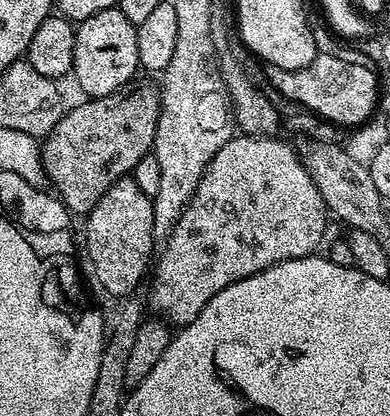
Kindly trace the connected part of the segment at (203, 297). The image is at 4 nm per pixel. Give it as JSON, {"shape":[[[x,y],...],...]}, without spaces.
{"shape":[[[237,134],[230,141],[226,141],[226,145],[222,145],[222,149],[218,149],[218,153],[214,153],[214,157],[210,161],[210,165],[204,170],[202,181],[198,185],[194,199],[190,200],[186,205],[186,209],[180,214],[180,220],[174,225],[174,229],[163,240],[161,249],[154,259],[154,270],[150,275],[150,283],[152,279],[152,288],[146,294],[146,303],[149,308],[152,307],[159,318],[167,321],[172,325],[183,325],[194,321],[194,317],[198,317],[198,313],[202,313],[204,306],[210,302],[218,293],[222,293],[222,289],[226,289],[230,285],[234,285],[238,281],[242,281],[246,277],[250,277],[254,273],[264,271],[267,267],[273,267],[276,263],[282,261],[290,261],[291,259],[301,259],[307,255],[313,254],[317,250],[316,246],[324,239],[324,230],[330,222],[330,214],[327,205],[322,199],[322,194],[318,191],[318,187],[311,179],[310,173],[304,167],[301,159],[301,152],[290,144],[283,143],[280,137],[261,137],[259,135]]]}

